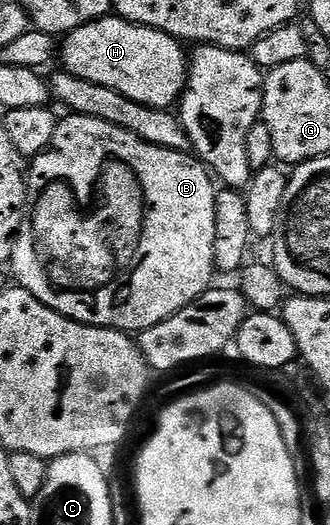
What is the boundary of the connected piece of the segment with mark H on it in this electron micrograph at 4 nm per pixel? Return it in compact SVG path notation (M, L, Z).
M108 17L81 25L76 31L67 32L61 43L61 67L70 75L93 81L93 85L105 85L105 89L113 89L121 93L121 97L129 97L129 101L166 111L182 100L187 89L189 55L188 52L183 52L183 47L184 44L180 40L164 31L142 27L140 23L131 23L128 19Z

